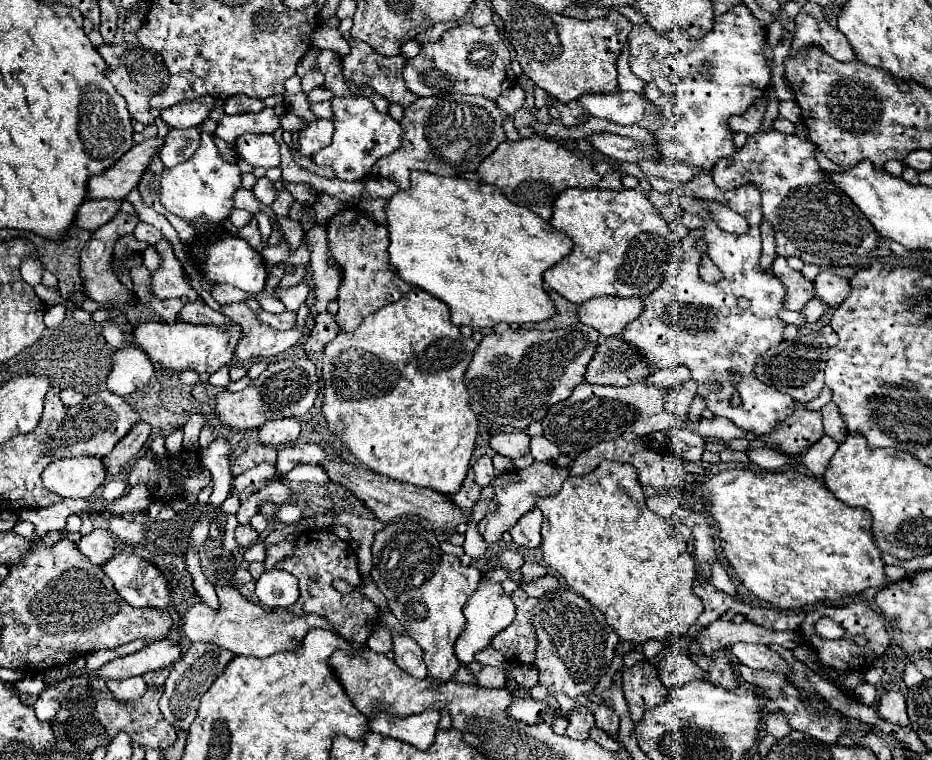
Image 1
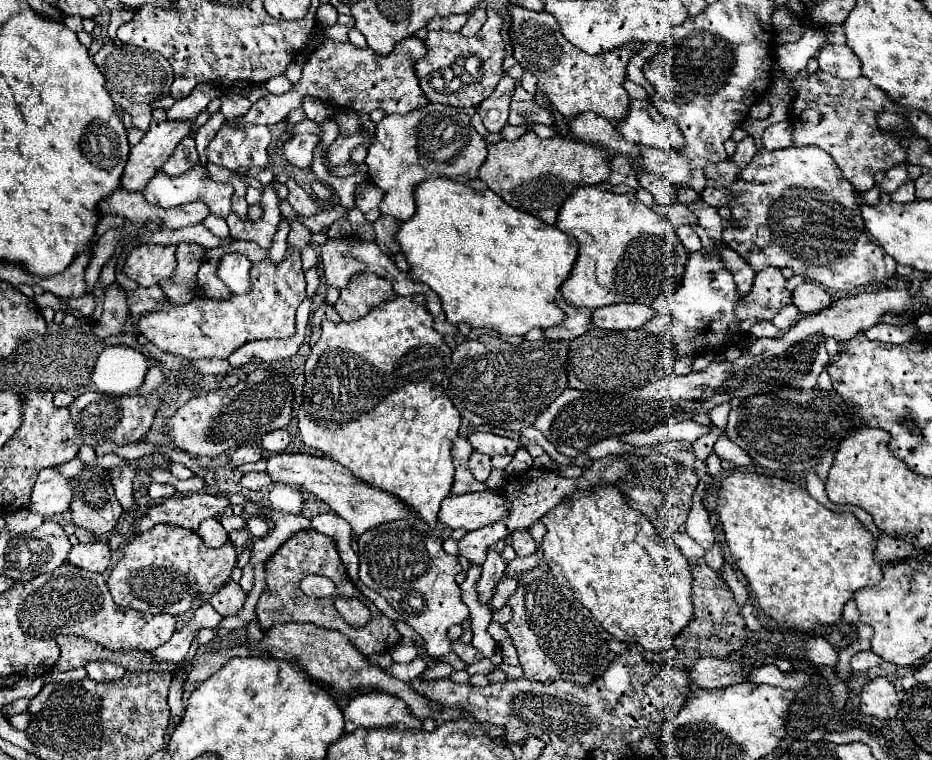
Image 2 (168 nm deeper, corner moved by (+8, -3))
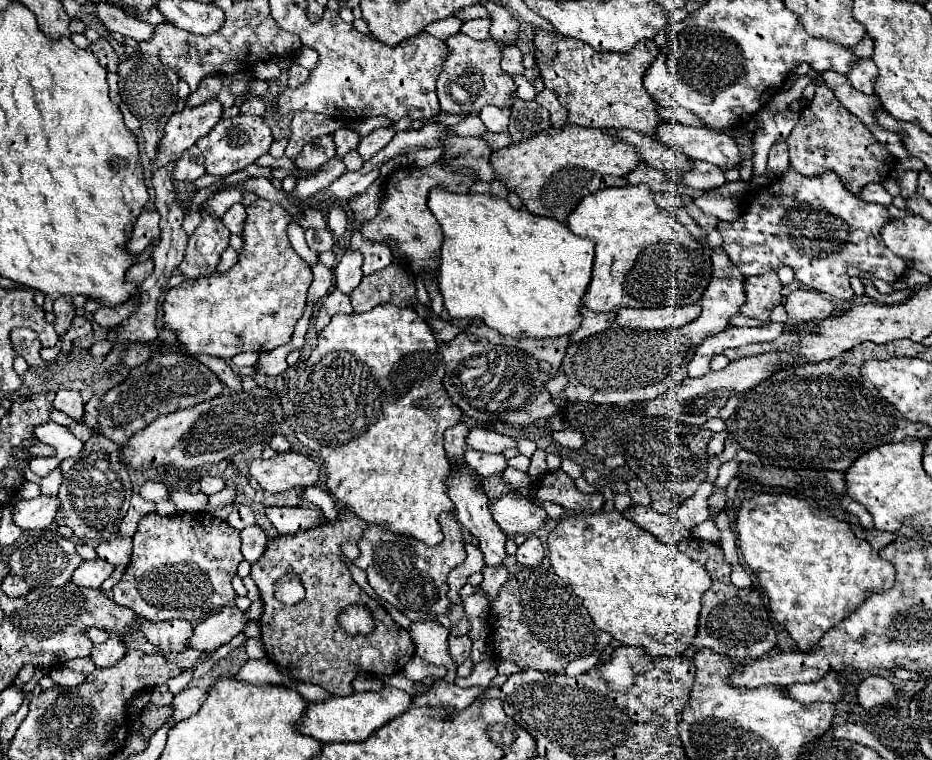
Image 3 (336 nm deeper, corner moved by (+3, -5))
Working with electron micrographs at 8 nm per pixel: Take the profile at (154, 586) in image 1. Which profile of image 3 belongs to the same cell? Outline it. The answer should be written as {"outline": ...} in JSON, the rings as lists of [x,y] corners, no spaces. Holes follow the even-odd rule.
{"outline":[[[185,511],[171,517],[151,513],[139,521],[139,529],[133,535],[131,561],[123,579],[113,587],[113,601],[149,621],[177,617],[197,625],[217,609],[233,605],[231,579],[241,561],[239,531],[225,521],[205,511]]]}

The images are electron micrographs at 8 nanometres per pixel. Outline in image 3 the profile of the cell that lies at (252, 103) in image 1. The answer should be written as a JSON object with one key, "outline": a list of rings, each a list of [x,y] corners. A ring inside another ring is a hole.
{"outline":[[[251,99],[241,105],[243,115],[265,115],[265,103],[261,99]]]}

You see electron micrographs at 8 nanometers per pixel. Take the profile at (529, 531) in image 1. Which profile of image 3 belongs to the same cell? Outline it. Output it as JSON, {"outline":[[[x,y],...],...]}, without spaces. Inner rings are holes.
{"outline":[[[527,537],[523,545],[519,545],[517,553],[515,553],[515,559],[521,563],[521,565],[539,565],[545,557],[545,549],[541,545],[541,541],[537,537]]]}

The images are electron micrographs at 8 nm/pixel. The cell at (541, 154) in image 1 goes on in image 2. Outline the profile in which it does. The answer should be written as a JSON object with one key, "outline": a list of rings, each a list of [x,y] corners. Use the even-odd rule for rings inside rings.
{"outline":[[[534,131],[524,133],[516,141],[500,141],[488,145],[488,157],[480,167],[478,177],[508,205],[540,217],[554,225],[560,207],[572,189],[582,185],[598,185],[610,177],[610,153],[602,147],[588,145],[574,137],[554,135],[540,139]]]}

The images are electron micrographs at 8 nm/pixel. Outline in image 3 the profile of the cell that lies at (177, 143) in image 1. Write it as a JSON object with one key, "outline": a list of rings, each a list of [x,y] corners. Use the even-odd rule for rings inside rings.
{"outline":[[[189,147],[175,163],[173,169],[173,177],[179,181],[195,181],[197,177],[201,177],[205,173],[205,165],[203,165],[203,155],[201,151],[197,151],[197,147]]]}

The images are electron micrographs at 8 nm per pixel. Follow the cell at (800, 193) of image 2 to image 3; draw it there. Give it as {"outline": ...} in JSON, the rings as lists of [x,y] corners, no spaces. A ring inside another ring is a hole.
{"outline":[[[787,167],[779,179],[747,193],[739,219],[733,223],[721,221],[717,231],[723,237],[721,247],[745,277],[789,265],[805,287],[849,301],[849,267],[857,267],[887,283],[901,279],[907,265],[885,247],[879,233],[891,219],[885,206],[867,203],[849,193],[833,171],[805,177]]]}

